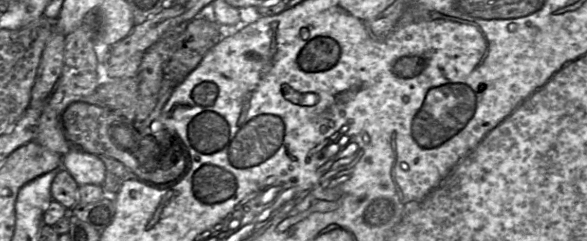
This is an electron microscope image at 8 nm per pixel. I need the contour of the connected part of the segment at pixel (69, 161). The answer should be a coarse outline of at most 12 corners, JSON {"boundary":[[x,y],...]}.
{"boundary":[[71,149],[61,168],[76,183],[102,185],[105,165],[95,155]]}

